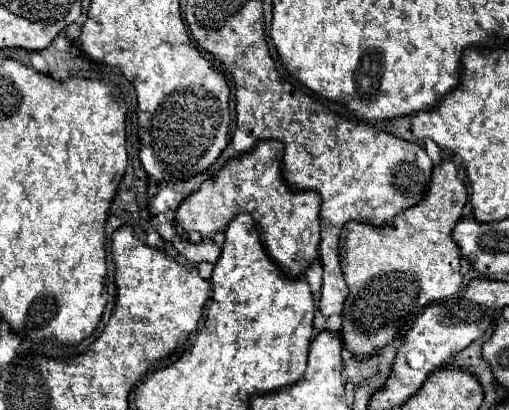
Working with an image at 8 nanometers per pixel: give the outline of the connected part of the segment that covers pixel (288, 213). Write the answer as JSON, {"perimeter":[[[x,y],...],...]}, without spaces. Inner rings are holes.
{"perimeter":[[[262,139],[244,155],[238,155],[230,159],[216,175],[214,179],[206,179],[198,191],[194,191],[190,197],[186,197],[180,207],[176,209],[176,223],[184,227],[186,233],[198,231],[202,237],[212,237],[216,231],[226,229],[226,225],[232,221],[238,213],[250,213],[260,229],[260,237],[270,253],[270,257],[278,263],[282,273],[290,279],[296,275],[302,275],[310,267],[310,263],[318,257],[318,243],[320,243],[320,195],[316,191],[292,191],[284,185],[282,179],[282,157],[284,157],[284,145],[276,139]]]}

